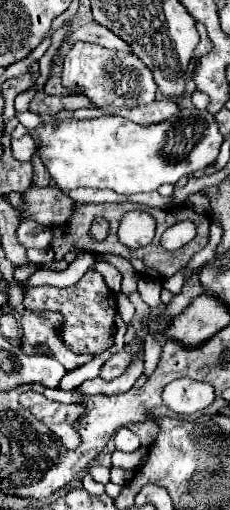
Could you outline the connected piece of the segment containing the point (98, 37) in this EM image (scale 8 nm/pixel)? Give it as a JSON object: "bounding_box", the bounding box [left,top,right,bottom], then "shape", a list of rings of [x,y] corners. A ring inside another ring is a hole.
{"bounding_box":[71,20,131,54],"shape":[[[94,20],[75,29],[75,32],[71,34],[71,40],[91,40],[91,42],[103,46],[103,48],[131,54],[131,48],[127,46],[127,42],[123,42],[111,30],[107,30],[105,26],[97,24]]]}

